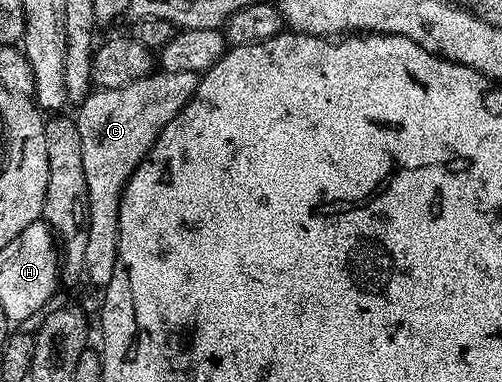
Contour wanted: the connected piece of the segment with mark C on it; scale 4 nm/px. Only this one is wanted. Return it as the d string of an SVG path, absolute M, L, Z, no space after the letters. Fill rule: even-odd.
M155 71L149 77L128 83L119 89L95 88L89 97L76 109L76 120L80 131L80 152L84 159L84 180L88 182L88 203L90 222L88 223L88 247L84 247L84 277L98 287L112 283L112 271L116 271L118 258L118 212L122 202L122 192L126 190L126 180L150 154L160 131L194 98L199 74L192 71L164 73Z

